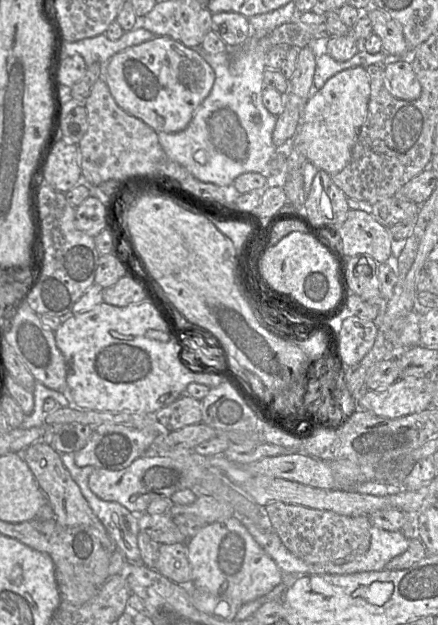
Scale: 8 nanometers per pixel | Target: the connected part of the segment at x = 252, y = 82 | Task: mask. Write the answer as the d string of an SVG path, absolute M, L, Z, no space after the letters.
M252 31L249 40L242 46L228 48L219 54L209 54L201 47L197 48L214 70L213 88L184 130L177 133L158 132L167 158L186 168L202 182L227 186L243 173L265 172L275 152L272 134L277 116L265 108L262 95L265 57L272 48L269 41L271 31Z

